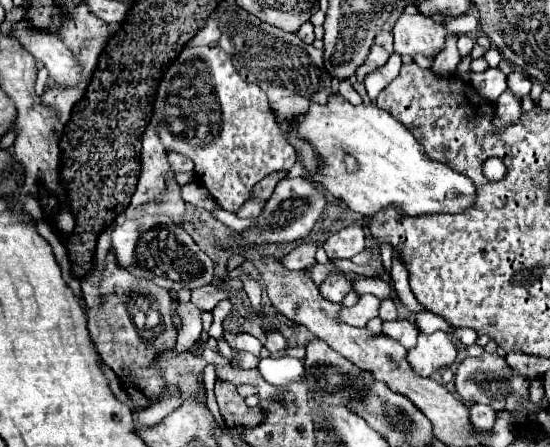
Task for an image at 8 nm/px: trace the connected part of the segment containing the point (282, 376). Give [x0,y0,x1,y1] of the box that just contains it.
[257,356,305,388]

